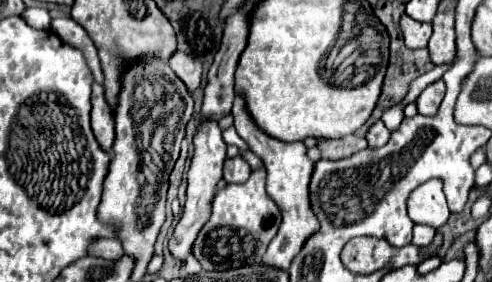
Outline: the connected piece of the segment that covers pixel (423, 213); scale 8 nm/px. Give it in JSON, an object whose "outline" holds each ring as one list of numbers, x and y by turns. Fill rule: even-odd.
{"outline":[[438,178,428,180,412,190,408,198,408,216,412,222,428,224,436,230,448,222,450,210,442,192,442,182]]}

